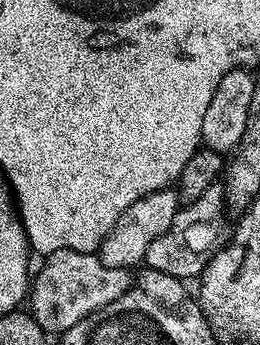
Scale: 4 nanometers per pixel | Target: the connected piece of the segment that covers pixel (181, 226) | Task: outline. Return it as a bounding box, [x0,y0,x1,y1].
[143,184,228,280]

